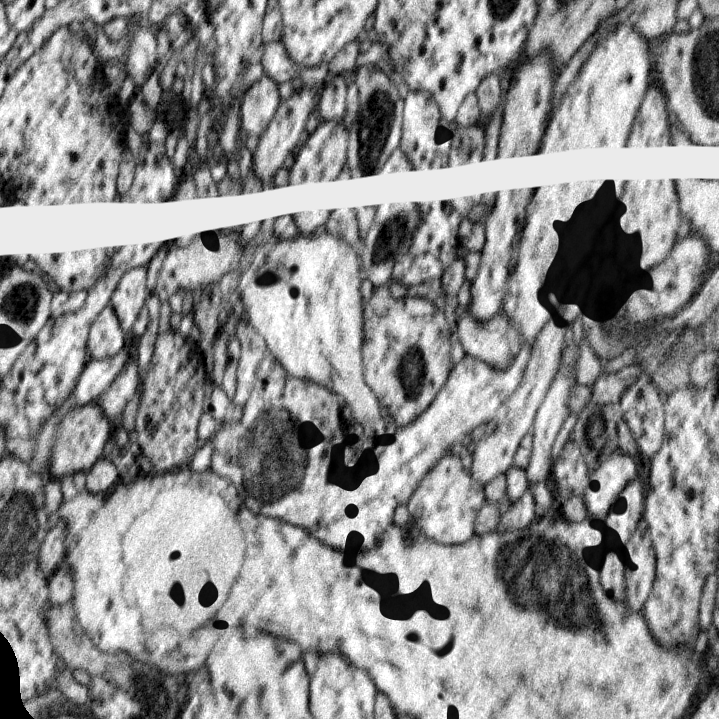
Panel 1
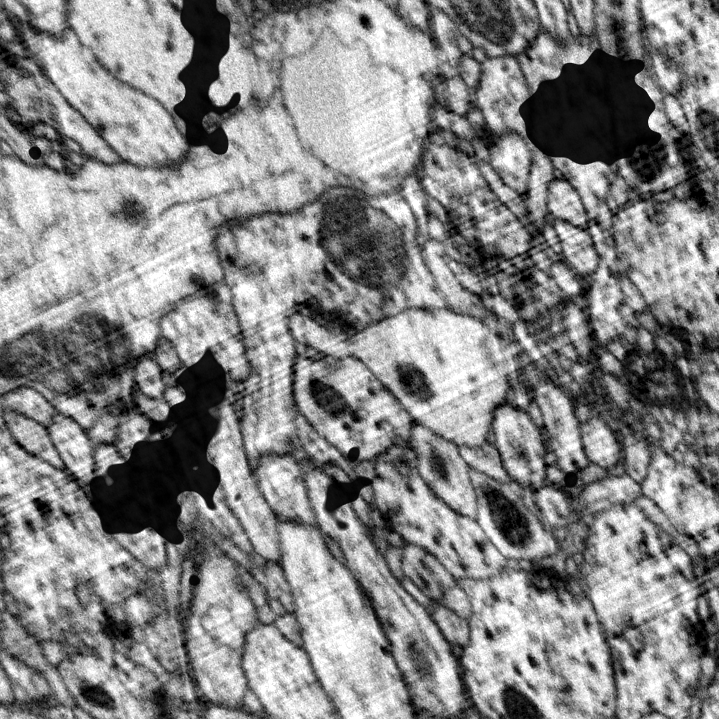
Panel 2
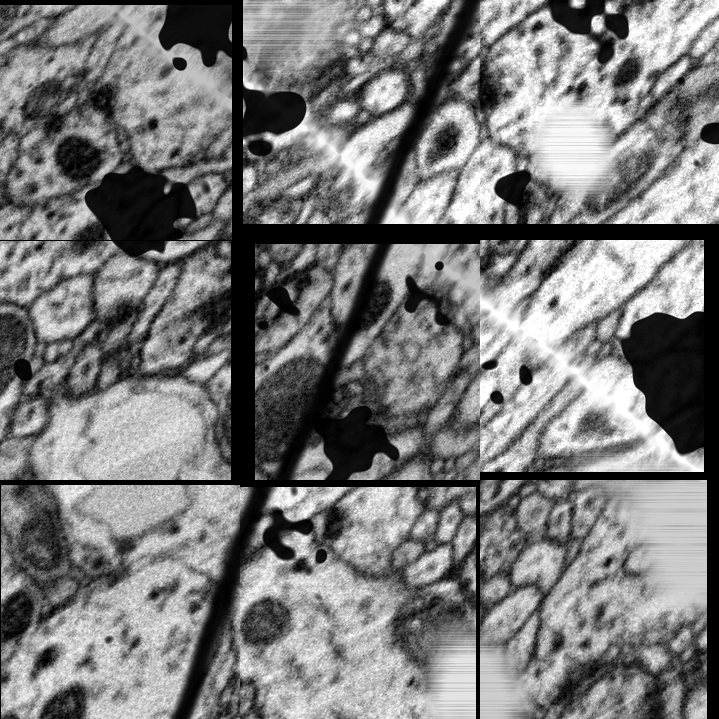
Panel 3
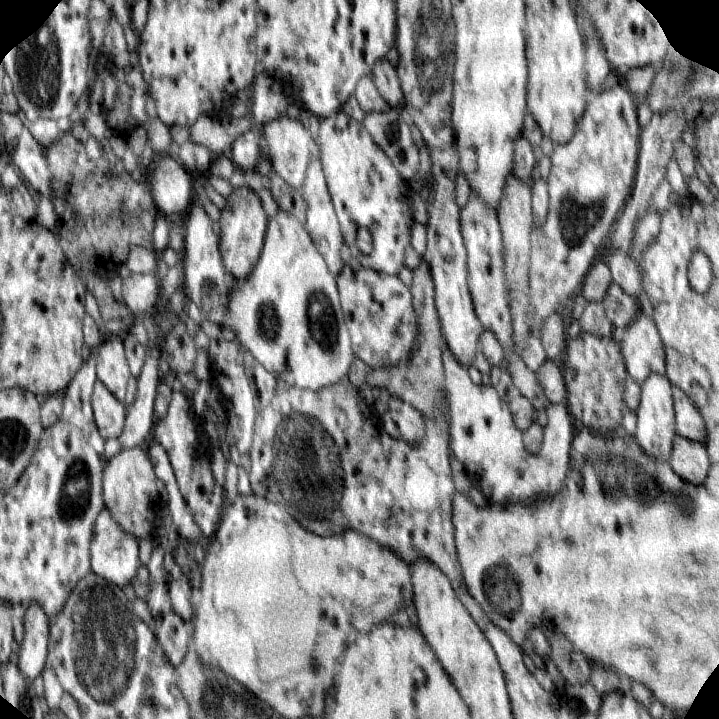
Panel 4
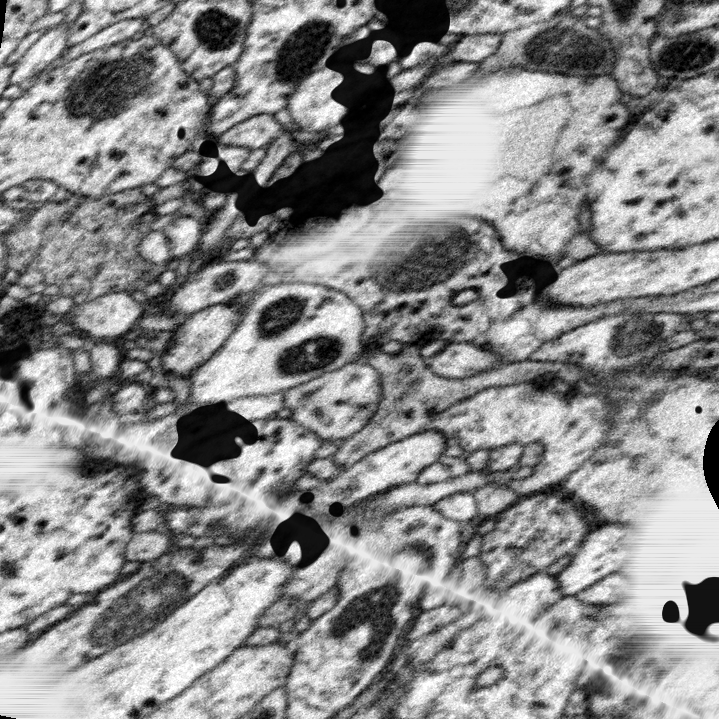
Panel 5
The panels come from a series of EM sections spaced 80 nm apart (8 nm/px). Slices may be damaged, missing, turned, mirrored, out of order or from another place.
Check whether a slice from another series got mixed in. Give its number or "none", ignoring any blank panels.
none

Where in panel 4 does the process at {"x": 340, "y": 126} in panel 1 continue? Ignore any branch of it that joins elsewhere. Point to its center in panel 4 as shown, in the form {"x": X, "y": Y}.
{"x": 243, "y": 222}

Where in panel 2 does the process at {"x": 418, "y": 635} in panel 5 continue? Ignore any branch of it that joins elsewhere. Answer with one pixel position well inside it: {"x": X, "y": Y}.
{"x": 145, "y": 544}

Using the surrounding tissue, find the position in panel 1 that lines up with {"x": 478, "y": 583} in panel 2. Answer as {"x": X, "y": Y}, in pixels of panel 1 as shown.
{"x": 441, "y": 105}

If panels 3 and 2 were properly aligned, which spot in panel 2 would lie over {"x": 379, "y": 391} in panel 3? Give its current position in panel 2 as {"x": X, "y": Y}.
{"x": 328, "y": 364}

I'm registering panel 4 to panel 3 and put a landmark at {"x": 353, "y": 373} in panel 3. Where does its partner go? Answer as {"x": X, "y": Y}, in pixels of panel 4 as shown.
{"x": 363, "y": 374}

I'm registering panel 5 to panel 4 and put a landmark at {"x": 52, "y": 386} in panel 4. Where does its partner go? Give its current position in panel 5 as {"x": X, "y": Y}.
{"x": 201, "y": 102}

